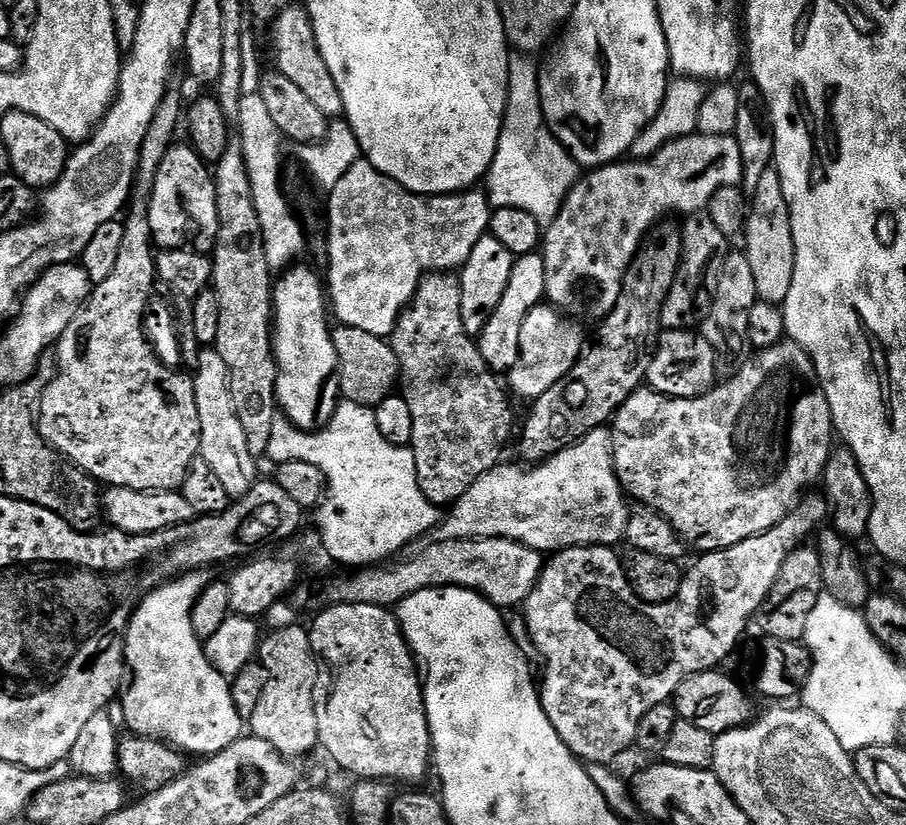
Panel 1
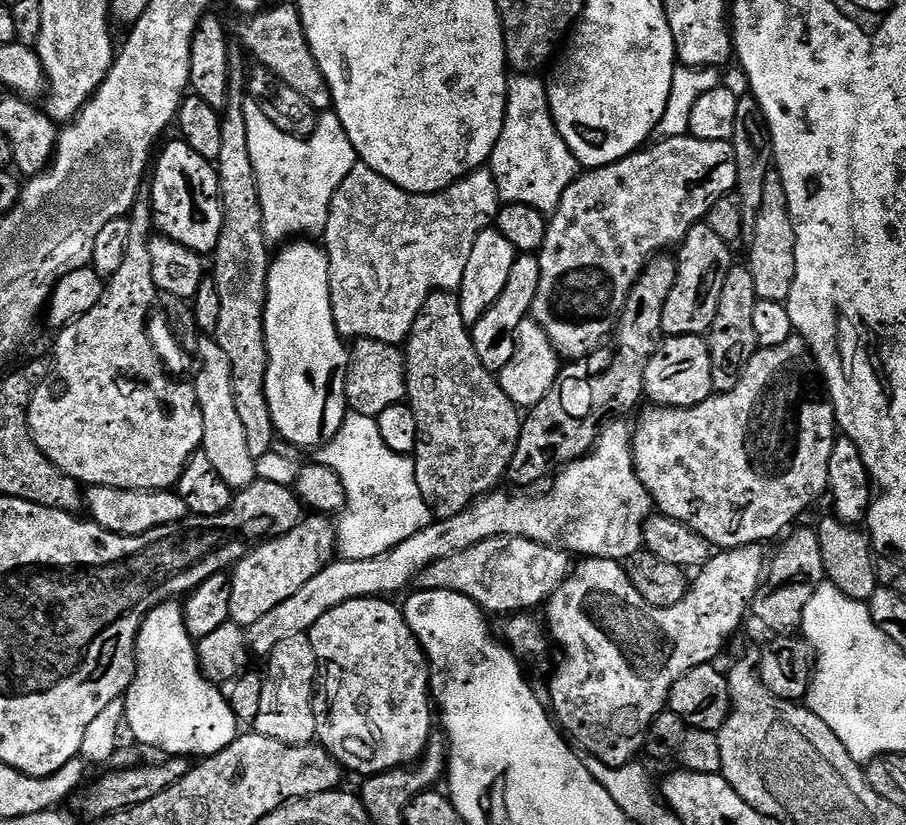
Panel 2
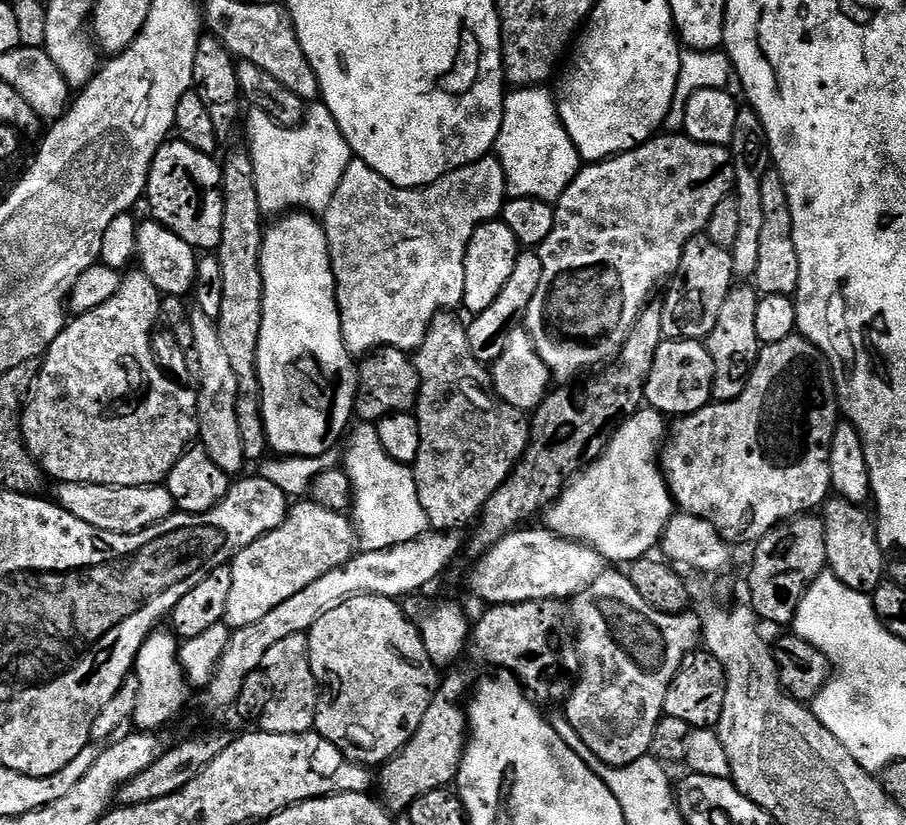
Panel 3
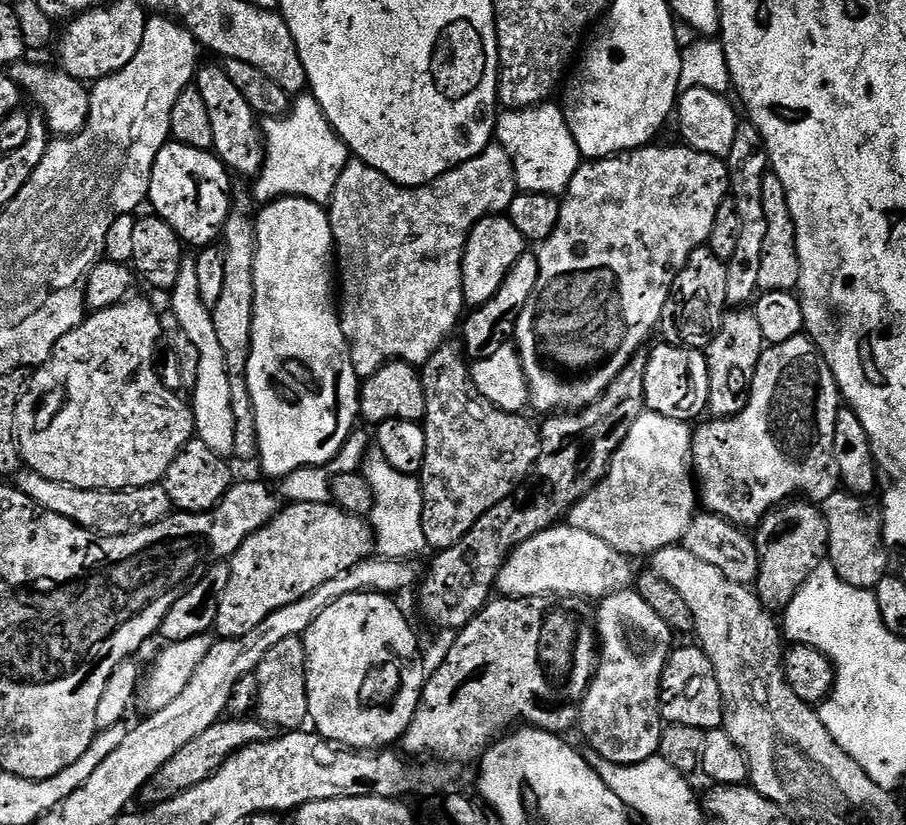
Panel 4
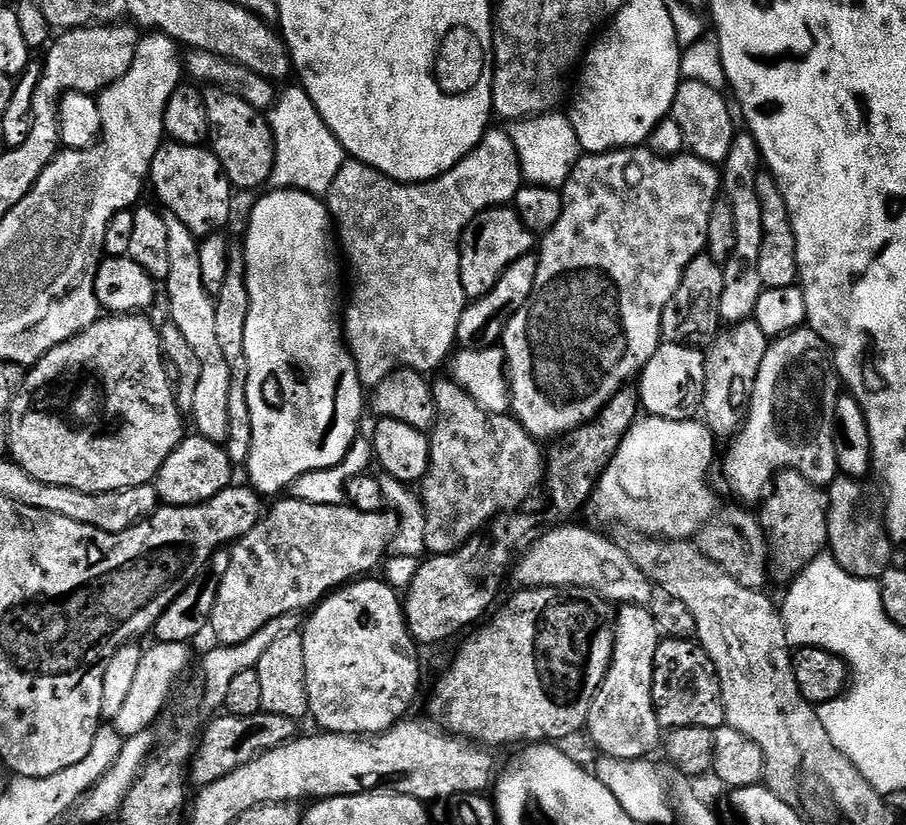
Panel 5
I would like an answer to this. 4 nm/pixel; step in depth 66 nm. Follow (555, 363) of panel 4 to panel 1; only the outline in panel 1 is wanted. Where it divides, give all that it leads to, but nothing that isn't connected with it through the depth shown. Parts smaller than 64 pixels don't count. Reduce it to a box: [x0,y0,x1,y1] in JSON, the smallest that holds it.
[542,134,744,322]

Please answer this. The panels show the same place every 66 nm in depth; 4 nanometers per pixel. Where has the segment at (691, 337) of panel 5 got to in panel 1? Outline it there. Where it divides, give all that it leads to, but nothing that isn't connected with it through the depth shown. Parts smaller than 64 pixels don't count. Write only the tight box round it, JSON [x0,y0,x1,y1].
[660,210,730,332]

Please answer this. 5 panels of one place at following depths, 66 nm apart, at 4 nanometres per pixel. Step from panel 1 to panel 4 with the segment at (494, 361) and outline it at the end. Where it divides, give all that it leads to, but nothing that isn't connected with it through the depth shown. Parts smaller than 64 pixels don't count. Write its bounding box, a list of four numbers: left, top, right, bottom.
[462,250,539,361]

